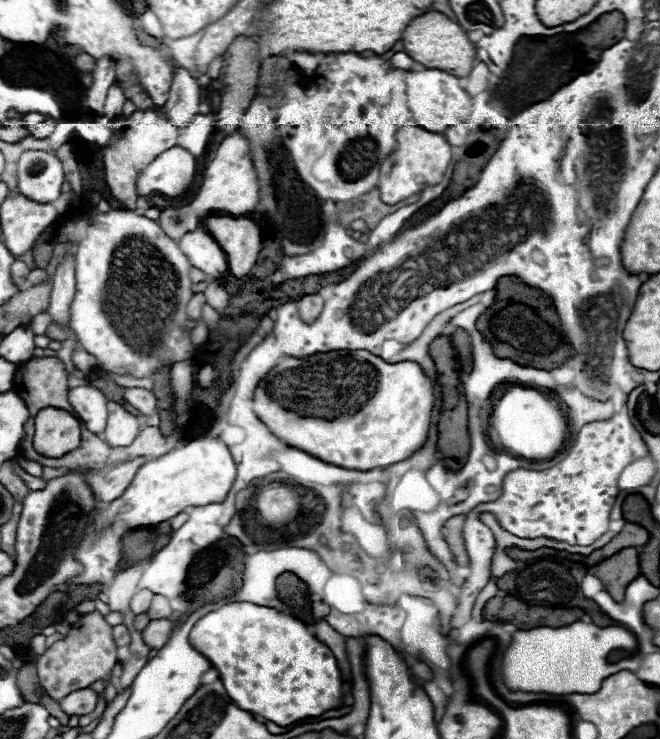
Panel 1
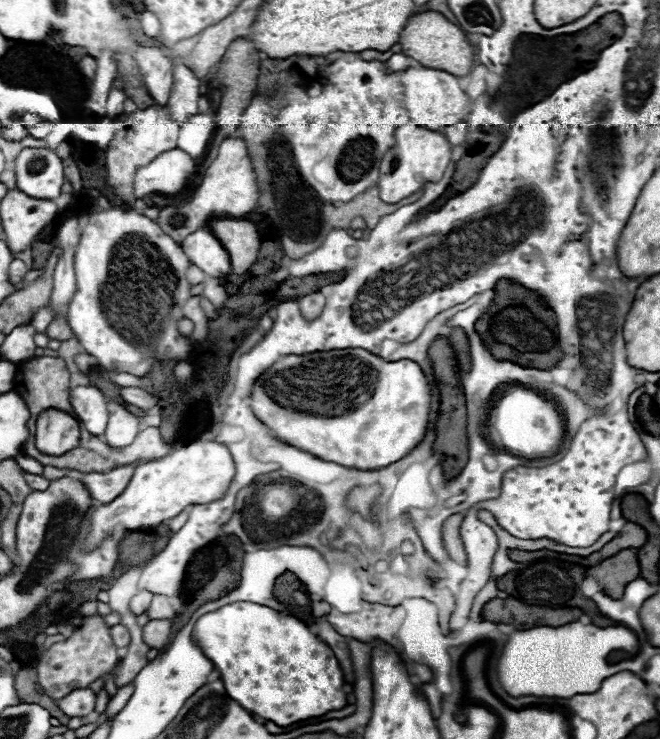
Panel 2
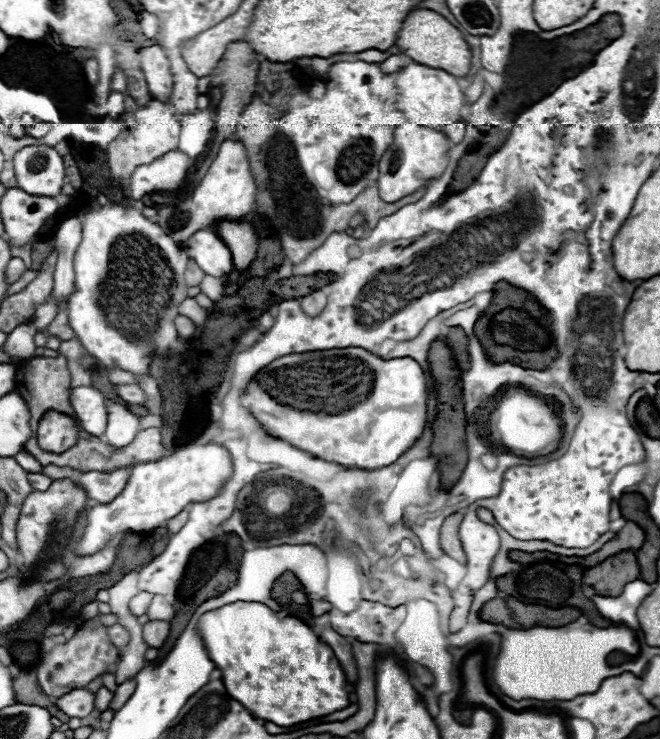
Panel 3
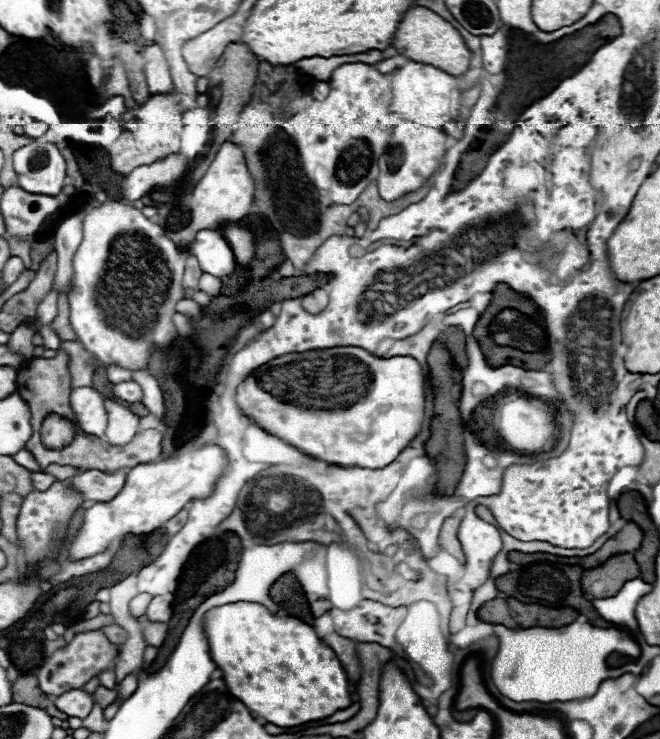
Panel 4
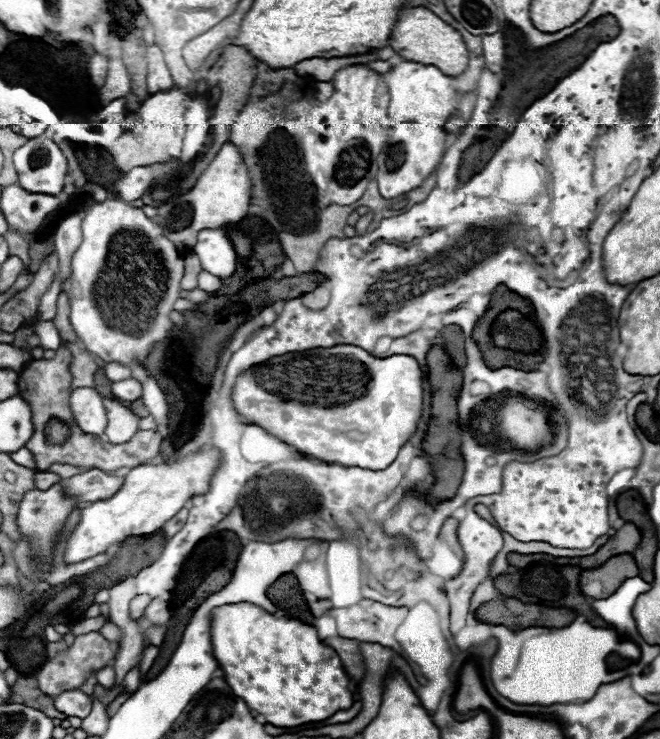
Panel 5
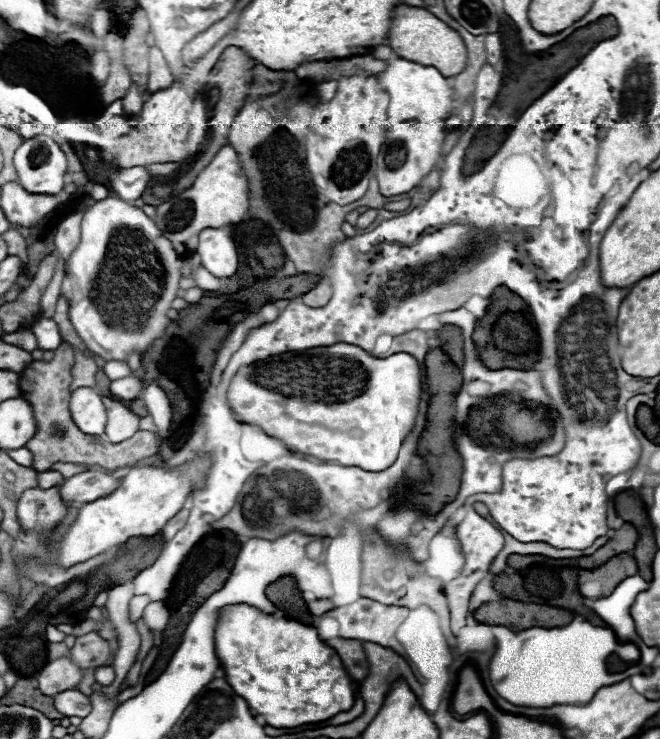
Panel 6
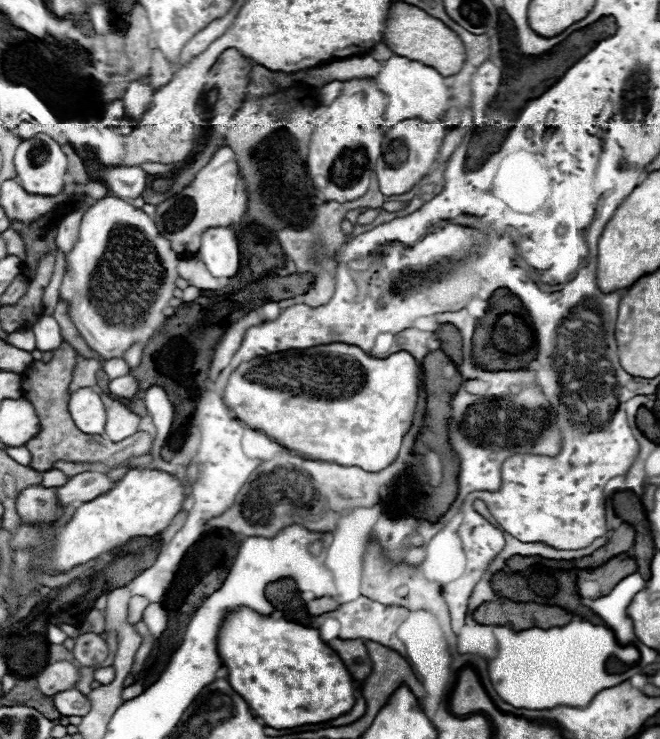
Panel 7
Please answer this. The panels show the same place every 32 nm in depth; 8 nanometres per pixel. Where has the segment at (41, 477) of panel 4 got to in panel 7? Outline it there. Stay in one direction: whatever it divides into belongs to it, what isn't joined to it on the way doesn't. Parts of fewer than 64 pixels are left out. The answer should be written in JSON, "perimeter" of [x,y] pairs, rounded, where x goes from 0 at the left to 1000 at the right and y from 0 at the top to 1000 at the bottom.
{"perimeter":[[[73,636],[67,644],[64,644],[64,658],[94,658],[94,655],[100,655],[100,650],[103,650],[103,644],[97,641],[97,639],[91,639],[91,636]]]}

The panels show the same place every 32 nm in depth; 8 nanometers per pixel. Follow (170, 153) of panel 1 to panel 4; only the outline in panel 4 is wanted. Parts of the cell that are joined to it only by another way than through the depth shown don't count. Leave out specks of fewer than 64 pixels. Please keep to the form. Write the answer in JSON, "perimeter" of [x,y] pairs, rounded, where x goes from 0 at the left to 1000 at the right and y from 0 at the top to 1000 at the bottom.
{"perimeter":[[[261,208],[233,222],[209,225],[182,246],[185,268],[191,273],[203,273],[203,271],[212,271],[230,254],[264,252],[279,238],[282,225],[285,225],[285,217],[276,208],[270,211]]]}

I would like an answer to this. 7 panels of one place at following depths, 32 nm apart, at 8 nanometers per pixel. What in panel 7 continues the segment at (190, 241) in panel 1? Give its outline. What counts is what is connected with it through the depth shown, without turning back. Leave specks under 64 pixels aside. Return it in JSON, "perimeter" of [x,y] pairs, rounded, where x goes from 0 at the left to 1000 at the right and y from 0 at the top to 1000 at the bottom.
{"perimeter":[[[352,306],[312,311],[306,317],[303,338],[297,341],[297,346],[309,352],[321,373],[352,376],[355,371],[361,371],[364,363],[364,336],[358,311]]]}

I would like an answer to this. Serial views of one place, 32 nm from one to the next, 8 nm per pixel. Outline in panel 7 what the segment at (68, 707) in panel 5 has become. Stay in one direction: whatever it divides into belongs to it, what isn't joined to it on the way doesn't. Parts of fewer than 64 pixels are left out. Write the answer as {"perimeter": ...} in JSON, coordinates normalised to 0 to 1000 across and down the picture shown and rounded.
{"perimeter":[[[115,931],[88,936],[88,942],[82,942],[82,955],[94,969],[127,969],[136,961],[133,945]]]}

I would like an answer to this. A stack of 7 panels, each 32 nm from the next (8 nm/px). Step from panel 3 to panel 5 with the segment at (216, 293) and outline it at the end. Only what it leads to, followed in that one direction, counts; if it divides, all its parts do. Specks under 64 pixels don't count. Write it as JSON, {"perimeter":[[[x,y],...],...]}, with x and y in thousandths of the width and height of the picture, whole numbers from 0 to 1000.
{"perimeter":[[[303,365],[303,371],[300,371],[300,390],[303,390],[303,392],[321,398],[321,395],[330,395],[333,387],[336,387],[336,379],[333,379],[333,376],[315,371],[312,365]]]}

